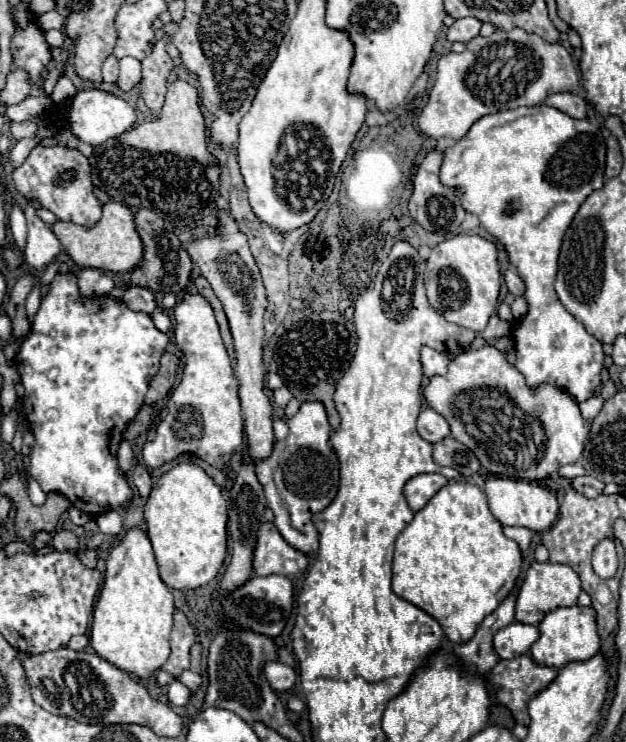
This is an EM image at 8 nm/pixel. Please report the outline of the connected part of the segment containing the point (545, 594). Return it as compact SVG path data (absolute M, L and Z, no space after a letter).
M533 562L519 590L519 598L515 604L515 620L537 626L547 612L561 606L575 606L579 594L581 594L581 580L577 572L573 572L573 568L569 568L567 564Z

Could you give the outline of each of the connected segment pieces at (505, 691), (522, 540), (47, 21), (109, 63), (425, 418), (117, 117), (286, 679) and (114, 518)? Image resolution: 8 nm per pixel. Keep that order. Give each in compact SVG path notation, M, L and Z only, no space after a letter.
M523 654L523 656L517 656L513 660L499 660L497 666L489 672L489 682L493 682L497 686L497 702L505 704L507 708L511 708L513 716L515 716L515 722L517 724L523 724L527 726L529 724L529 714L527 714L527 706L529 706L529 700L541 692L543 688L547 688L555 678L557 678L557 670L555 668L549 668L549 666L543 666L543 664L537 664L531 654Z
M507 526L507 528L503 528L503 534L519 544L523 556L529 554L531 544L533 544L533 536L535 536L533 532L529 532L529 528L509 528L509 526Z
M51 10L51 12L45 12L45 14L39 14L35 16L37 24L43 28L43 30L51 30L51 28L57 28L61 30L65 26L65 16L61 16L57 10Z
M109 56L103 64L103 82L115 82L119 76L119 62L115 56Z
M425 406L421 410L421 414L417 418L417 430L431 444L435 444L451 434L445 416L441 416L439 412L433 412L433 408L429 408L429 406Z
M81 90L81 92L77 92L77 96L69 104L65 116L67 116L67 126L75 132L75 136L79 136L79 140L83 140L91 146L99 146L109 138L121 136L123 132L133 128L133 124L137 120L135 110L125 100L121 100L113 94L101 92L101 90Z
M267 662L265 664L265 676L277 692L291 692L295 682L297 682L295 670L281 664L281 662Z
M111 510L111 512L105 512L101 516L97 516L97 526L103 534L119 534L123 530L123 522L121 522L121 514Z

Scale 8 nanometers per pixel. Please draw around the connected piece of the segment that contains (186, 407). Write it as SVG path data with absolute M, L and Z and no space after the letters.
M185 294L173 310L173 336L187 356L183 378L169 396L169 414L157 426L157 438L143 446L149 468L161 468L181 454L195 454L221 470L243 444L243 416L237 396L237 378L223 346L211 304L201 294Z

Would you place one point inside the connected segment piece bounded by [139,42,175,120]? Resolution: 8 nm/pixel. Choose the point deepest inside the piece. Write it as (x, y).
(157, 66)

